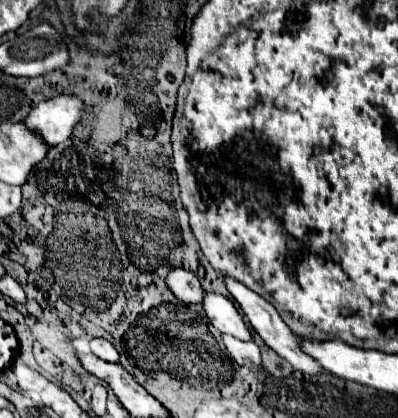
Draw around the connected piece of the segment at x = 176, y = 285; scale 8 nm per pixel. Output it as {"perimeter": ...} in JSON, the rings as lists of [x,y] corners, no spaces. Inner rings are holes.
{"perimeter":[[[186,269],[170,271],[166,277],[166,283],[168,283],[170,291],[184,303],[200,303],[204,297],[204,289],[202,289],[198,277]]]}

